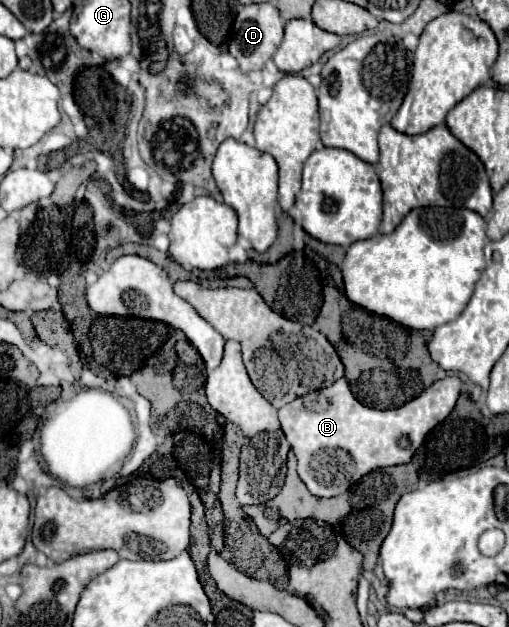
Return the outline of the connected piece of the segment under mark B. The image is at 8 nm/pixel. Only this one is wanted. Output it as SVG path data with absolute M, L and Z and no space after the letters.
M448 375L402 407L382 411L362 405L342 377L330 387L312 391L284 405L278 417L296 453L298 475L308 491L316 497L334 497L374 469L410 463L426 435L452 413L460 391L462 381L456 375Z

